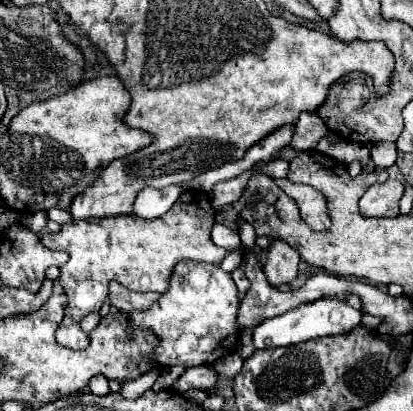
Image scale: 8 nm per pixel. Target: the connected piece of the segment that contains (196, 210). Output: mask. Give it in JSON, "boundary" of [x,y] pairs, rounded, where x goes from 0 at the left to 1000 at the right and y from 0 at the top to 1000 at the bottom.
{"boundary":[[[448,465],[429,494],[385,533],[341,533],[341,528],[259,528],[259,533],[211,533],[211,538],[177,538],[167,547],[153,547],[138,567],[114,567],[94,586],[128,611],[162,611],[172,625],[167,635],[148,650],[143,689],[167,723],[153,781],[143,786],[143,800],[133,805],[133,825],[153,844],[172,849],[206,849],[211,844],[211,815],[196,805],[191,781],[225,757],[240,757],[249,732],[259,727],[264,713],[264,684],[288,684],[293,693],[322,703],[322,708],[375,708],[375,713],[400,713],[409,698],[409,669],[414,655],[429,635],[438,630],[467,630],[467,635],[496,635],[530,645],[545,625],[545,606],[525,601],[511,582],[511,552],[516,552],[516,504],[501,494],[496,470],[487,465]]]}

